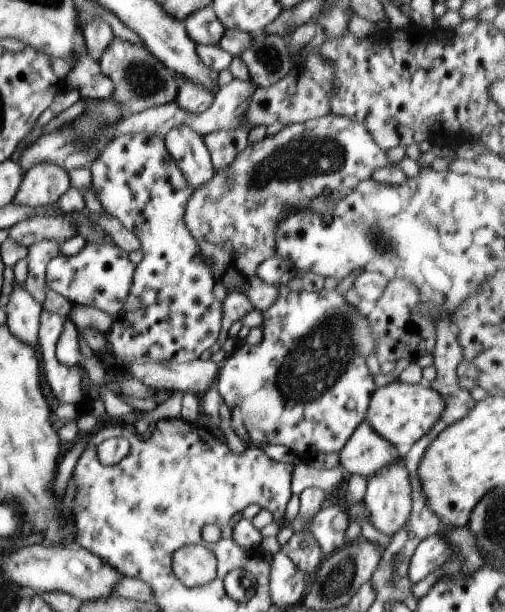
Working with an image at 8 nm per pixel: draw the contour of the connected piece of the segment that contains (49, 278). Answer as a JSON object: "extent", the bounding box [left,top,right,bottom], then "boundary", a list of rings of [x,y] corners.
{"extent":[45,243,135,318],"boundary":[[[86,243],[75,255],[59,252],[51,258],[45,268],[45,284],[72,305],[95,306],[114,318],[128,294],[134,269],[135,264],[130,262],[127,252],[116,245]]]}

